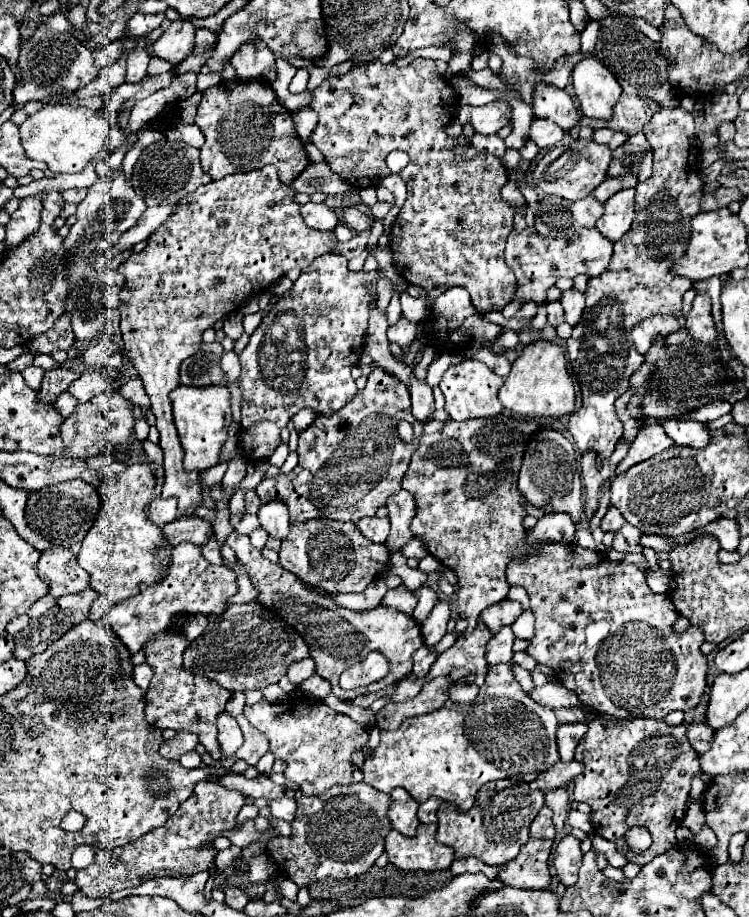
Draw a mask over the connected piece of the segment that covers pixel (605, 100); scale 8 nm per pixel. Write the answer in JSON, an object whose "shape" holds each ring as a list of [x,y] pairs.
{"shape":[[[585,57],[577,63],[573,69],[573,87],[585,117],[611,119],[613,105],[621,95],[621,85],[595,57]]]}

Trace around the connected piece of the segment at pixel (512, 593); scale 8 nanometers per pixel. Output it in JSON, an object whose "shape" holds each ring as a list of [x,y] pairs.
{"shape":[[[513,585],[513,587],[509,589],[509,595],[507,595],[507,597],[513,599],[513,601],[519,601],[519,603],[523,605],[523,609],[529,609],[529,597],[527,597],[527,591],[525,591],[523,587]]]}

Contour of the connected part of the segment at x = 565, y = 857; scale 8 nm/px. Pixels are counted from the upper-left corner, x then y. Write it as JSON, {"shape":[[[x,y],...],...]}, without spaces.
{"shape":[[[565,835],[557,847],[555,847],[555,855],[553,855],[553,867],[557,873],[557,879],[569,887],[573,883],[577,883],[577,871],[581,867],[581,849],[579,849],[579,841],[571,835]]]}

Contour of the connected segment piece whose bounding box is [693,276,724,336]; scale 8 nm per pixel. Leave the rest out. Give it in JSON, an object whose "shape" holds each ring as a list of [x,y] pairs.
{"shape":[[[711,277],[705,281],[698,281],[693,284],[693,288],[696,293],[707,293],[711,297],[712,301],[712,315],[715,323],[716,330],[721,332],[724,336],[722,314],[721,314],[721,302],[720,293],[723,286],[721,277]]]}

